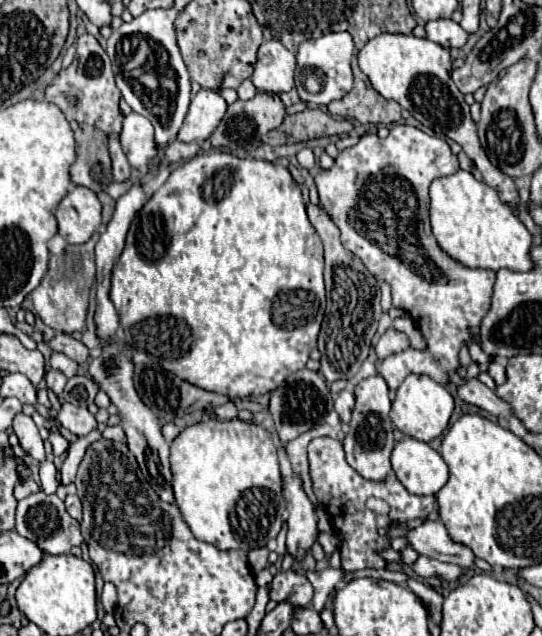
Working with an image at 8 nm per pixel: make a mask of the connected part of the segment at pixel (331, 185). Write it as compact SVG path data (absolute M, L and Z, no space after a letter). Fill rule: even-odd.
M398 123L390 129L390 135L386 139L380 139L377 134L366 133L360 137L360 141L348 149L344 149L334 165L326 171L318 171L314 177L314 185L320 195L320 203L330 213L334 225L338 225L342 235L342 245L354 253L366 269L376 277L380 275L392 289L392 307L402 307L418 325L422 331L428 349L426 351L402 351L396 355L390 355L388 359L378 363L378 373L386 379L390 389L396 389L410 373L424 373L444 385L448 381L448 373L456 371L458 351L464 343L470 343L472 339L478 341L478 325L486 311L490 309L492 299L492 287L496 281L494 271L486 269L468 269L460 263L456 263L452 257L448 257L436 243L432 231L430 231L430 219L428 219L428 187L436 177L452 175L456 173L458 159L450 151L450 145L444 139L430 137L424 131Z

